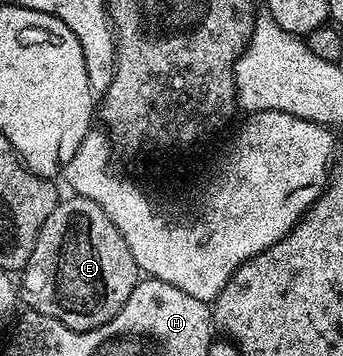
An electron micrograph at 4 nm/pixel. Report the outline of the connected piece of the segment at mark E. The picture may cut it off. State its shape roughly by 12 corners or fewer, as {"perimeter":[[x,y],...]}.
{"perimeter":[[95,200],[58,201],[19,274],[28,309],[94,330],[135,256]]}

